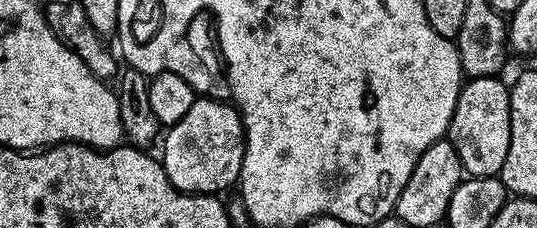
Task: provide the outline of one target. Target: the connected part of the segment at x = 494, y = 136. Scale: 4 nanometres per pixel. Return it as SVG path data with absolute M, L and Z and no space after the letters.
M496 76L471 78L461 87L460 97L454 106L452 121L446 139L454 146L460 159L460 167L468 176L499 176L502 162L506 162L506 150L510 150L510 98L509 85Z

